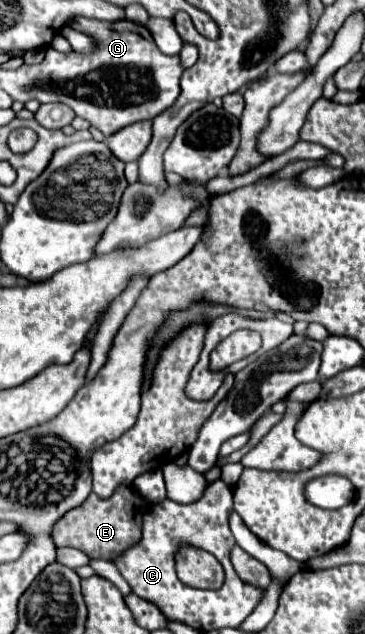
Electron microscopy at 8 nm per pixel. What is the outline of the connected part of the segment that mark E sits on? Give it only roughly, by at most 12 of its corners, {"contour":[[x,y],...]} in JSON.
{"contour":[[131,487],[91,493],[53,525],[55,547],[113,561],[142,534]]}

